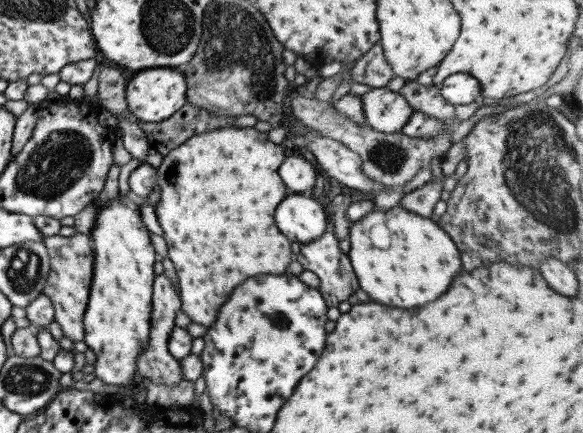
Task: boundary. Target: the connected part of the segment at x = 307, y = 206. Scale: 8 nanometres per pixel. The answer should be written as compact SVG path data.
M291 193L289 197L285 197L281 201L281 205L277 205L277 209L275 209L275 225L289 241L298 241L300 245L303 245L317 239L325 231L329 222L327 214L321 204L313 200L310 194Z

